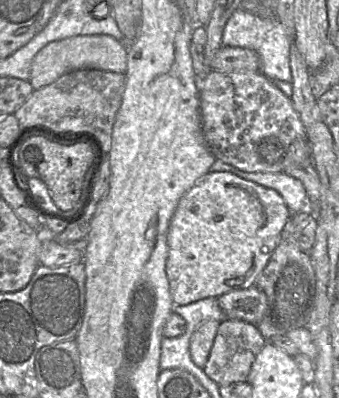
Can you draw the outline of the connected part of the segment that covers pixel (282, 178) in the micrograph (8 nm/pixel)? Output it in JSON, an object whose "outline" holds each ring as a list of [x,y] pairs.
{"outline":[[[215,160],[209,171],[229,172],[244,180],[275,190],[284,199],[292,213],[304,211],[304,206],[306,203],[309,203],[310,200],[303,184],[298,179],[284,172],[244,172],[220,160]]]}

